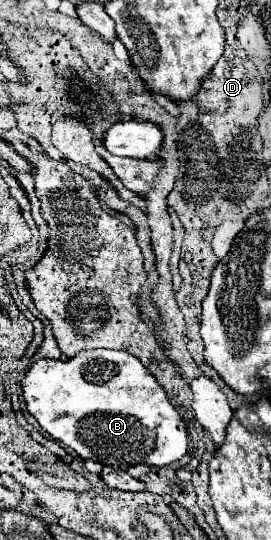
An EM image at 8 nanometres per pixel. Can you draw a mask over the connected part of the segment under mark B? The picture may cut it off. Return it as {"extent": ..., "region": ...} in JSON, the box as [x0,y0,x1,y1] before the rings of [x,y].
{"extent":[22,349,188,469],"region":[[[94,349],[80,351],[72,359],[38,359],[22,379],[22,395],[28,413],[38,425],[56,441],[68,445],[80,459],[92,459],[102,465],[128,469],[142,463],[164,467],[186,455],[188,435],[186,425],[174,405],[168,401],[164,389],[148,373],[148,369],[126,351]]]}

